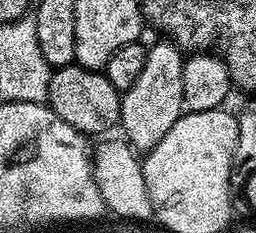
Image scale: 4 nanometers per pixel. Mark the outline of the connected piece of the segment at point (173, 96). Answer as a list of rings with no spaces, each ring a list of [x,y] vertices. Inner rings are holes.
[[[171,43],[151,46],[148,49],[146,67],[134,83],[134,87],[123,90],[119,128],[129,145],[137,151],[149,151],[174,127],[174,123],[184,113],[182,103],[182,67],[185,58],[181,50]]]

